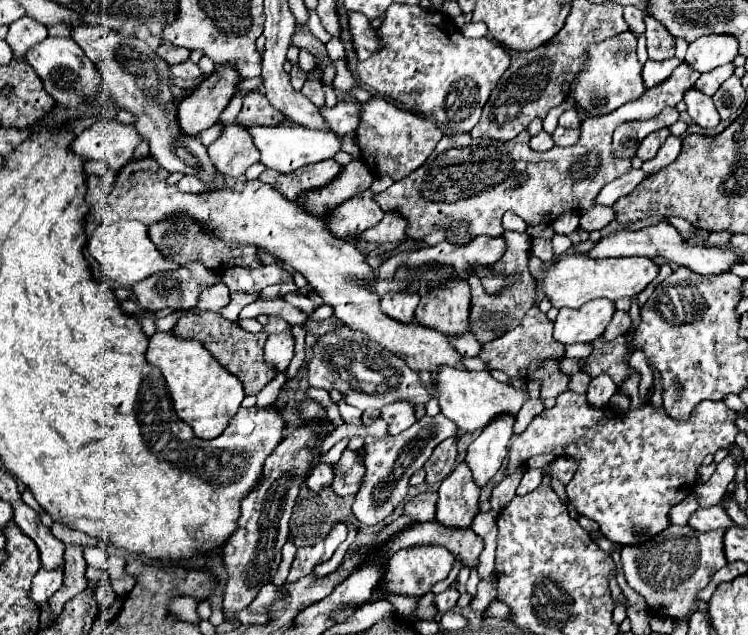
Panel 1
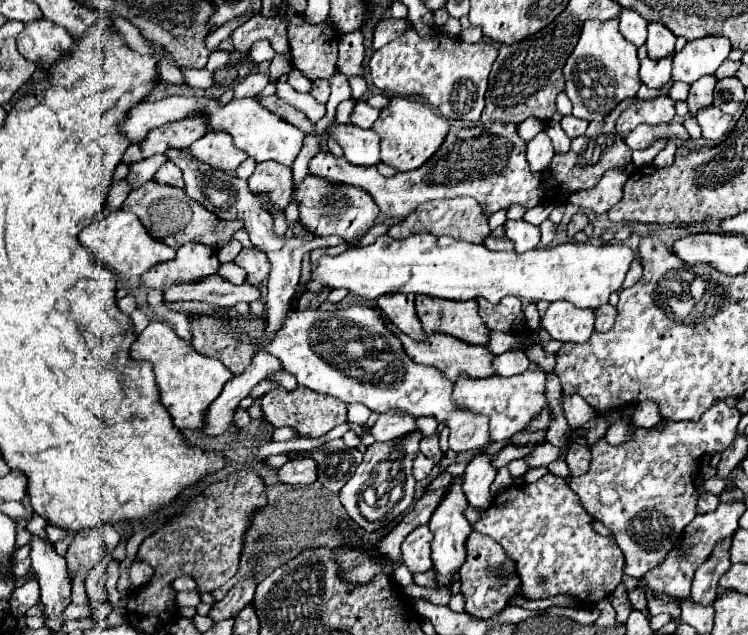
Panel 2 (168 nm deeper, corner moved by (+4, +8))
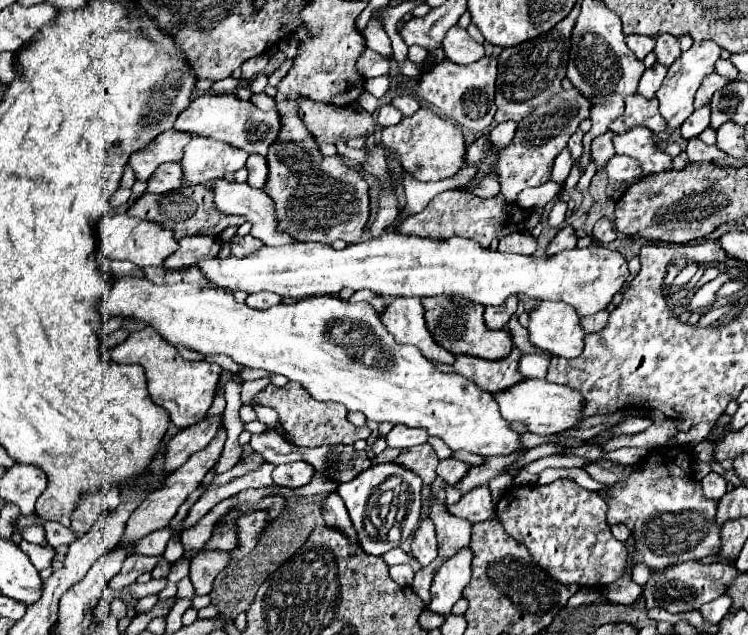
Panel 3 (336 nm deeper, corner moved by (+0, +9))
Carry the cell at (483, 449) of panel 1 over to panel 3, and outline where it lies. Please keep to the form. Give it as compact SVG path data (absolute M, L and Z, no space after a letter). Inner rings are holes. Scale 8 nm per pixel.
M478 486L474 490L466 492L456 504L448 506L448 512L456 518L468 520L470 524L484 522L486 518L490 518L494 514L494 504L492 504L490 490L486 486Z

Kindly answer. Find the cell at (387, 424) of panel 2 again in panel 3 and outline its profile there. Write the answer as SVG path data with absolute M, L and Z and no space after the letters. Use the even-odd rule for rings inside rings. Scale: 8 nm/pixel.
M396 424L388 436L386 436L386 444L390 448L410 448L410 446L418 446L418 444L426 444L428 442L428 434L422 428L406 428L402 424Z

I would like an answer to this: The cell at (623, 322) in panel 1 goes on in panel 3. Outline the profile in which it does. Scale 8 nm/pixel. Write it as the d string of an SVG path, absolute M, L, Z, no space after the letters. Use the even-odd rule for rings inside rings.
M600 310L600 312L592 314L592 316L582 316L580 322L582 322L582 328L586 330L586 334L600 332L606 326L606 322L608 322L608 312L606 310Z

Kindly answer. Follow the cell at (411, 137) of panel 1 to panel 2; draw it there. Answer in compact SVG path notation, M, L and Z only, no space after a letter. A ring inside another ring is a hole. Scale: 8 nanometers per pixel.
M390 97L390 103L380 111L380 117L372 127L372 131L380 135L382 161L396 171L412 171L426 163L444 141L448 129L448 121L444 117L438 117L426 103L408 101L404 97Z

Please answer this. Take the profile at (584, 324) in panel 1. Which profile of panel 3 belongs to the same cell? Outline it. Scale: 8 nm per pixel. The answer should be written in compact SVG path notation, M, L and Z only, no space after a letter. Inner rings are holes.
M538 302L536 308L530 310L528 340L534 348L548 352L552 356L578 358L584 348L584 330L580 326L580 316L564 302Z

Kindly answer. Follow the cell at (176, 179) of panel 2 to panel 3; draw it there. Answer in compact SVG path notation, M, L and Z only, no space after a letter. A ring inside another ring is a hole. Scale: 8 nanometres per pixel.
M168 162L168 164L158 166L158 170L146 180L146 184L148 184L146 192L152 192L152 194L164 194L170 190L178 190L182 184L180 164Z

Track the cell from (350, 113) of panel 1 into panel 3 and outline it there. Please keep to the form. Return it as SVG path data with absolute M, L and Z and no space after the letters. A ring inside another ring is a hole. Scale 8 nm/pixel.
M386 104L386 106L382 106L380 110L378 110L378 124L380 126L394 126L394 124L398 124L400 120L402 120L404 116L402 116L402 112L398 112L392 104Z

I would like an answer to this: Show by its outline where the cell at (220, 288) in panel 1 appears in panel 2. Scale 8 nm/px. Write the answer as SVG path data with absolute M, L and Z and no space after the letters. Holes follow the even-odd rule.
M234 262L221 264L217 274L233 283L245 282L245 271L238 267Z

